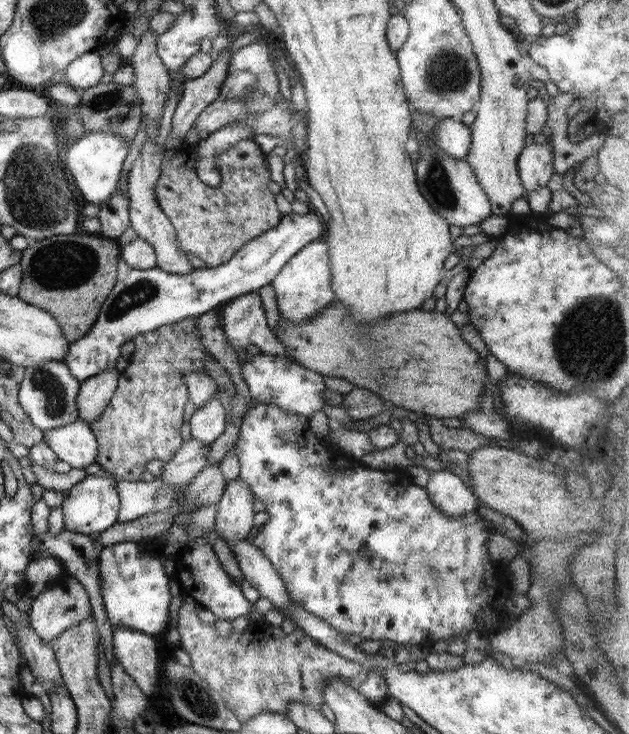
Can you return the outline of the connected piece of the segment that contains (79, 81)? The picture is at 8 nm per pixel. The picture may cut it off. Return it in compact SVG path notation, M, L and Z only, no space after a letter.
M96 50L80 55L65 68L59 78L74 89L81 90L100 84L104 73L101 56Z

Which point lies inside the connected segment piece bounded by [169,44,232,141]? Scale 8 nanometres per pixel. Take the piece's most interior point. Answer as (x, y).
(197, 94)

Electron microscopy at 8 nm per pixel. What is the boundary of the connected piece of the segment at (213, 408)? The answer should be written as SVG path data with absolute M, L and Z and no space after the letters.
M217 390L199 409L195 410L189 421L192 437L204 444L212 444L224 432L226 427L226 411L216 393Z

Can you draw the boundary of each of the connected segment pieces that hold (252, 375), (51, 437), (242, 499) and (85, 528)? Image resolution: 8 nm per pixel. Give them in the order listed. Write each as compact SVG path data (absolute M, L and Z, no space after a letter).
M246 355L244 366L241 367L244 382L250 394L259 402L269 402L287 412L310 418L314 412L324 408L323 390L326 388L325 377L314 370L304 368L290 361L286 355Z
M78 420L70 425L53 428L44 432L43 441L57 454L60 461L70 463L74 468L85 469L94 464L98 454L98 441L90 424Z
M240 477L225 486L224 494L216 504L215 523L218 534L230 546L250 534L255 517L254 500L255 494Z
M86 475L86 477L74 485L68 498L63 500L60 508L63 510L65 527L74 532L87 535L98 535L104 530L108 530L114 523L118 523L118 513L120 506L120 495L118 494L117 482L108 475L96 476Z

